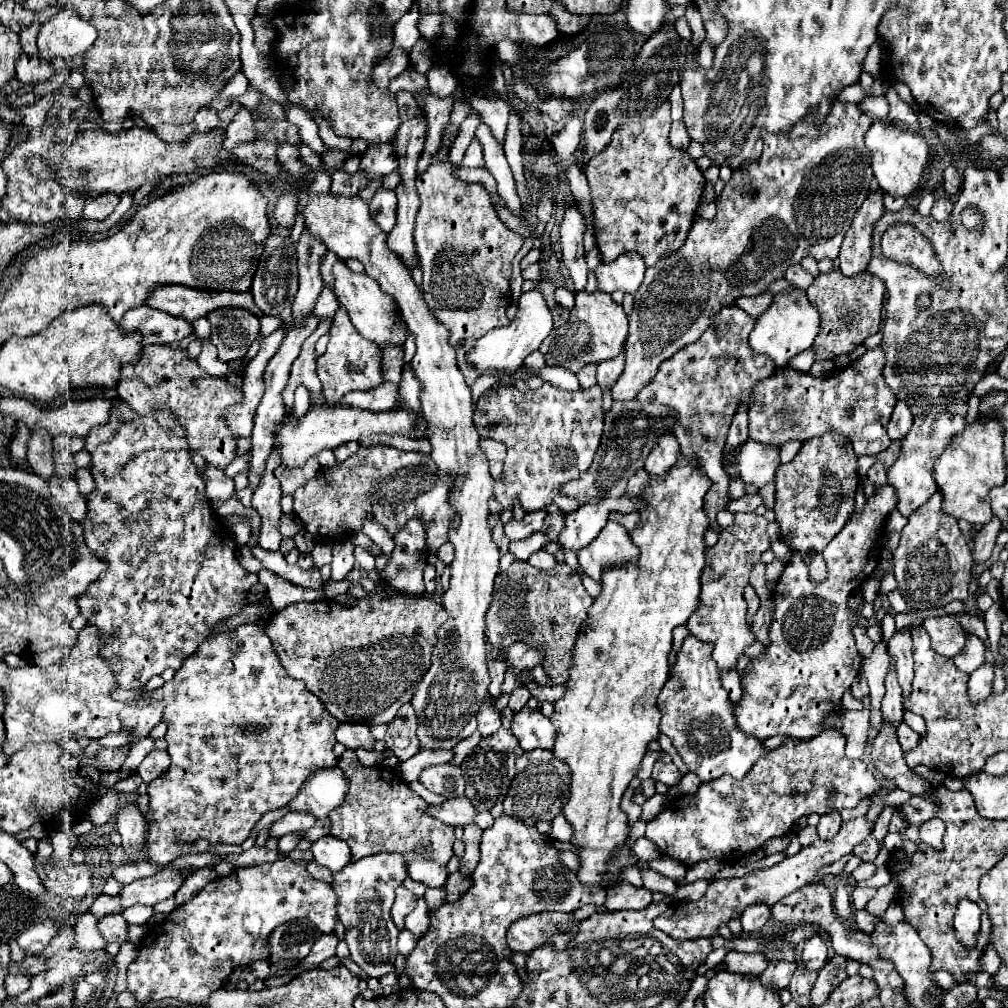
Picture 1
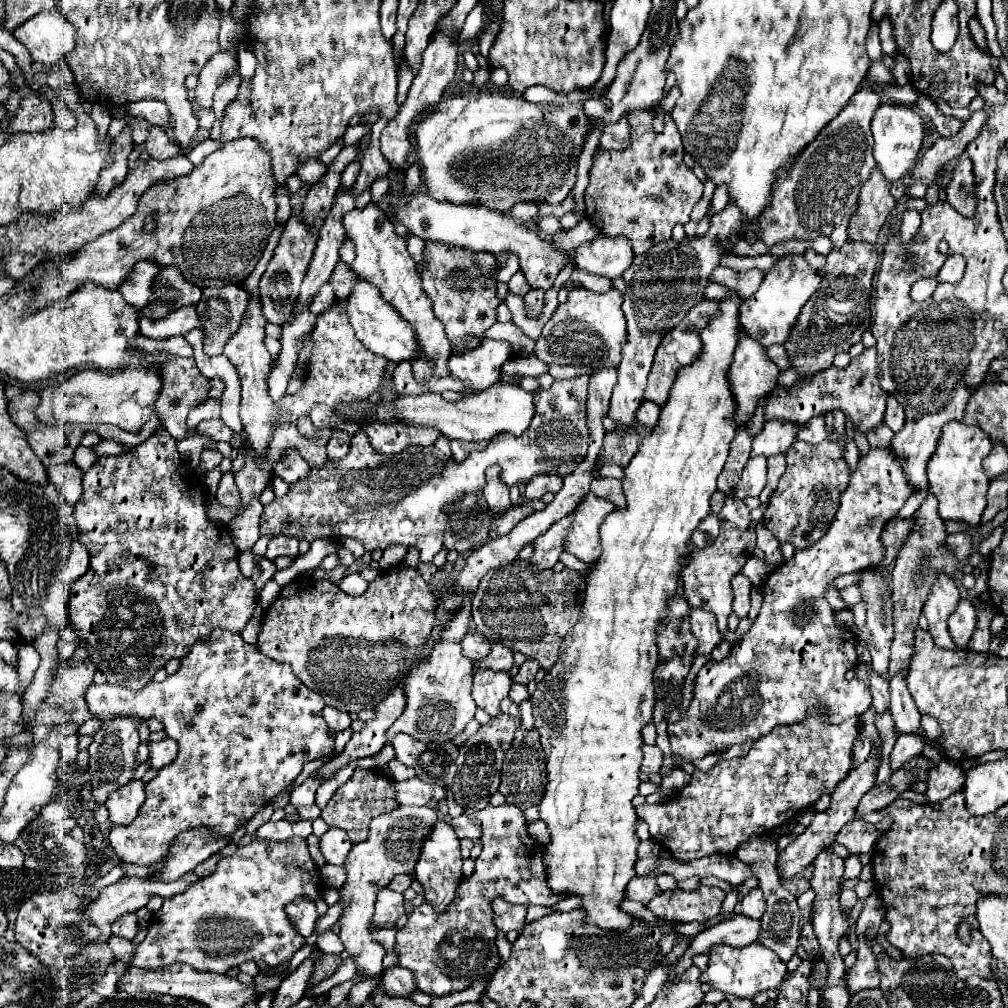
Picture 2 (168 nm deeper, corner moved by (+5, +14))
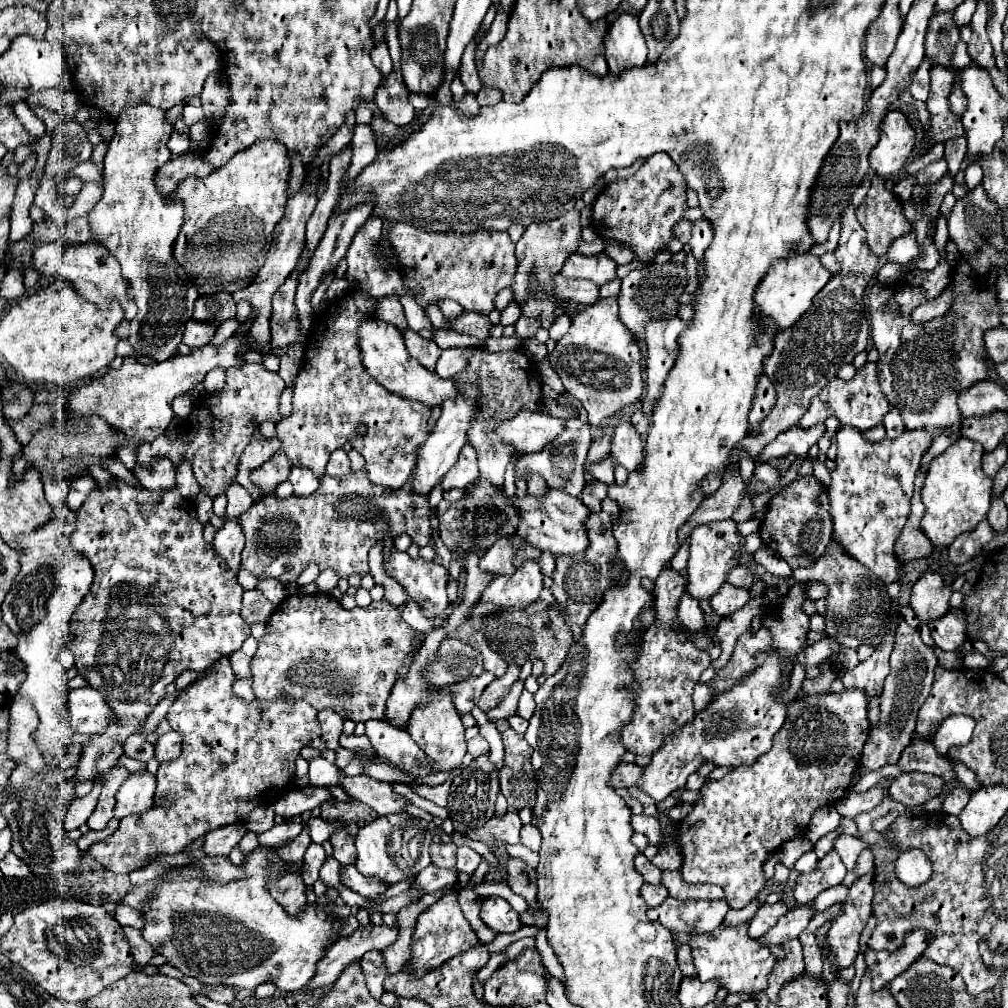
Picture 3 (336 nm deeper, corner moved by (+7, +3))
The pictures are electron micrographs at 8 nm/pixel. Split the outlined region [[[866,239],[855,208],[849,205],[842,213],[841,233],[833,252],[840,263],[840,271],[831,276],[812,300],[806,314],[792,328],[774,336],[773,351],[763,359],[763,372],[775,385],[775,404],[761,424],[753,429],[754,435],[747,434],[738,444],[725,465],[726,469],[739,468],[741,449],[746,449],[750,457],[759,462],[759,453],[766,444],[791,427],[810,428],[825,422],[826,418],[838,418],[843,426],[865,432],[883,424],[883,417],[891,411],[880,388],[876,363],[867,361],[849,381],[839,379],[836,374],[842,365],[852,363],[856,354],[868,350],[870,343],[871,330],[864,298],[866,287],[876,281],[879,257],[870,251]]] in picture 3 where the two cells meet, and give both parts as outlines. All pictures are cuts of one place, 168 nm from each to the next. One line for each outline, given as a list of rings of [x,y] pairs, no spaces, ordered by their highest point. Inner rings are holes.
[[[846,207],[841,217],[841,233],[838,246],[833,252],[840,263],[840,271],[831,276],[828,283],[812,300],[806,314],[788,330],[779,331],[774,336],[774,348],[769,356],[763,359],[763,372],[775,385],[777,392],[775,404],[768,416],[762,420],[754,435],[747,434],[738,444],[737,450],[729,457],[725,468],[739,468],[740,451],[746,449],[755,462],[759,462],[759,453],[776,439],[783,431],[797,426],[801,417],[806,414],[812,398],[837,377],[842,365],[852,363],[854,356],[868,350],[871,338],[868,312],[864,310],[866,287],[876,281],[878,256],[870,251],[866,244],[866,233],[856,218],[855,208]]]
[[[867,361],[864,367],[856,370],[853,379],[844,381],[839,377],[833,377],[827,385],[812,398],[810,407],[806,410],[797,426],[810,428],[825,422],[826,418],[838,418],[843,426],[855,427],[860,432],[869,431],[879,424],[883,424],[883,417],[891,411],[891,405],[882,394],[877,375],[877,365]]]

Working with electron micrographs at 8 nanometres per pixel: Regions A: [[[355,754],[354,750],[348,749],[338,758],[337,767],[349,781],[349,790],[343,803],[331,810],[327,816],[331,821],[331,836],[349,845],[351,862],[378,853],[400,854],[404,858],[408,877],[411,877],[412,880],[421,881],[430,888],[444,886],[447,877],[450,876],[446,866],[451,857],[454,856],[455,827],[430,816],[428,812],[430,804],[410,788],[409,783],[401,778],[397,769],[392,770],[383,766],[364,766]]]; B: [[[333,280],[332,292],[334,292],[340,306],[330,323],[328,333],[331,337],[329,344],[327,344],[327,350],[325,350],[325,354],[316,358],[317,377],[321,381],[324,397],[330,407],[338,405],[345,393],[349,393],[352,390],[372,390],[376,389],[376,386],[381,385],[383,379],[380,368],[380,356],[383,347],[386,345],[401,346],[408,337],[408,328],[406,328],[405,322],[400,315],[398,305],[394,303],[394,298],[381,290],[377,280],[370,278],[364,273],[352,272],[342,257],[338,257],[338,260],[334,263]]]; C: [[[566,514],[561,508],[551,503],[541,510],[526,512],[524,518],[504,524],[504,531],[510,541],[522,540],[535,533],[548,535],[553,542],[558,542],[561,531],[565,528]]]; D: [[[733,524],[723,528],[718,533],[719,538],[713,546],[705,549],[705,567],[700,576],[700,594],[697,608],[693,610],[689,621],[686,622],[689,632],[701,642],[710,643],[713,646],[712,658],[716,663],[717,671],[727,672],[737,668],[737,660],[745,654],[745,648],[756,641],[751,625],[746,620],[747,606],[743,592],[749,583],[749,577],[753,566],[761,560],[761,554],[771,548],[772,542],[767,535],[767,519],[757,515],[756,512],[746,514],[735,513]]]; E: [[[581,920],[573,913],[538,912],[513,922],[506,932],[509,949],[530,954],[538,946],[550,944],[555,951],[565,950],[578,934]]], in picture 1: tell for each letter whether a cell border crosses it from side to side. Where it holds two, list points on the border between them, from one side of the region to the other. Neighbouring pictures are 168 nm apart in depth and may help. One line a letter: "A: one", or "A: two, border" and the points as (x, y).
A: one
B: two, border (340, 305), (346, 309), (348, 317), (357, 331), (363, 337), (377, 343), (382, 348)
C: one
D: one
E: one

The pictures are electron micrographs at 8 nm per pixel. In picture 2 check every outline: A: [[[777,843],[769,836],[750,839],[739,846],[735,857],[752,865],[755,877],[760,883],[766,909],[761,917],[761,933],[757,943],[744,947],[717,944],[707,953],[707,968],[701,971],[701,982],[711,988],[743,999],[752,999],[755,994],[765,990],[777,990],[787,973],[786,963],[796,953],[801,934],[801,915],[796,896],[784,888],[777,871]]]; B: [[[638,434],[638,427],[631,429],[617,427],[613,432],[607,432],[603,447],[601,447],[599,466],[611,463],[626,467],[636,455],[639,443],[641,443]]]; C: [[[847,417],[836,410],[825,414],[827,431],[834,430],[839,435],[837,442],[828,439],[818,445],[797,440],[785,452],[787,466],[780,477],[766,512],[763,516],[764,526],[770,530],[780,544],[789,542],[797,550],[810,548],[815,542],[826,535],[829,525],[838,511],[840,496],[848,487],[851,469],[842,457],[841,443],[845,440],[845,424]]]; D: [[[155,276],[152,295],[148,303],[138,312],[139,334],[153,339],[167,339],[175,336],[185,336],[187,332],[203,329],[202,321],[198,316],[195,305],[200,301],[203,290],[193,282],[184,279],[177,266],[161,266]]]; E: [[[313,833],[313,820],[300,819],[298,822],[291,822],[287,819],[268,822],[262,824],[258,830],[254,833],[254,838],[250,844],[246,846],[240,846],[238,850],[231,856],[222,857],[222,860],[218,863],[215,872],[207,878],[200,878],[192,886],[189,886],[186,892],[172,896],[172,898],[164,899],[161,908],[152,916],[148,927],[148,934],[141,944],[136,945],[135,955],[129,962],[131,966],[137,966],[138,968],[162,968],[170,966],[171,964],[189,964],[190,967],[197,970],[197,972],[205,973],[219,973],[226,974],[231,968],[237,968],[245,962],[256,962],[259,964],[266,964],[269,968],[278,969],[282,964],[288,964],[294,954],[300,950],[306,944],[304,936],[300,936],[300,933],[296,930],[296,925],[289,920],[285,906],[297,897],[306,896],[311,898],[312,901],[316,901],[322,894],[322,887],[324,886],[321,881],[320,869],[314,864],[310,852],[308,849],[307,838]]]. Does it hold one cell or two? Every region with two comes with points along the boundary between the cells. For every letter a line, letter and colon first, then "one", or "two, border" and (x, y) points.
A: two, border (757, 943), (759, 942), (769, 947), (785, 963)
B: one
C: one
D: two, border (194, 305), (183, 305), (158, 320), (153, 320), (146, 316), (139, 319)
E: two, border (255, 839), (266, 838), (283, 841), (294, 836), (306, 839)

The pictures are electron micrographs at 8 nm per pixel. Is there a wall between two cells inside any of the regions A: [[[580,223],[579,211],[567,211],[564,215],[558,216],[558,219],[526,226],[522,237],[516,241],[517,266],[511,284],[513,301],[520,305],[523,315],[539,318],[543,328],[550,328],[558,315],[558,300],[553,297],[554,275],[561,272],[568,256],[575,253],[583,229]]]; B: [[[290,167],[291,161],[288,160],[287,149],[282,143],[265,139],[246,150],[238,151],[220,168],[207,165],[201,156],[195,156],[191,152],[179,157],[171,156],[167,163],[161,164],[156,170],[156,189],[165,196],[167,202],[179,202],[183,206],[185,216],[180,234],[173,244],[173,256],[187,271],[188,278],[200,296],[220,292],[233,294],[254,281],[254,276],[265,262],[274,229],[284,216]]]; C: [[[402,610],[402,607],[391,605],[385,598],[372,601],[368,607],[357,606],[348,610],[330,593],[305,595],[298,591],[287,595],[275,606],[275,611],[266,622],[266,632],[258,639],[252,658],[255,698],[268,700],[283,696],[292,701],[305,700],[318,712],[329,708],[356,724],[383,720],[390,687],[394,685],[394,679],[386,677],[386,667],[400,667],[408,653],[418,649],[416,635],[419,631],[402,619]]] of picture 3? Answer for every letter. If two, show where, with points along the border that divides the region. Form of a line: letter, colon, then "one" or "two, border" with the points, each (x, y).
A: one
B: two, border (214, 167), (205, 176), (191, 175), (184, 178), (173, 190), (164, 195)
C: one

